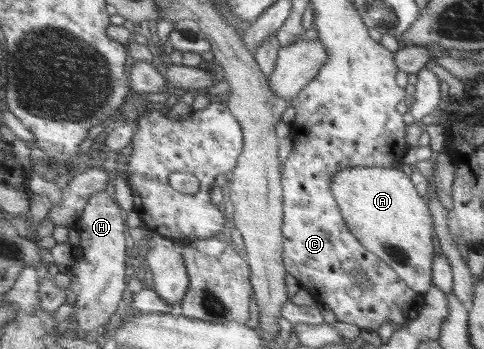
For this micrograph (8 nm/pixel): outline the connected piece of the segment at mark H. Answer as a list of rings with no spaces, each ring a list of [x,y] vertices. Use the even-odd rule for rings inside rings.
[[[105,191],[92,193],[87,204],[83,207],[75,229],[80,235],[80,245],[73,248],[74,264],[68,273],[74,271],[76,278],[71,281],[70,302],[76,309],[76,319],[79,323],[80,331],[95,330],[97,327],[103,326],[116,313],[118,305],[124,290],[127,287],[125,277],[126,271],[126,237],[124,236],[125,213],[120,206]]]

